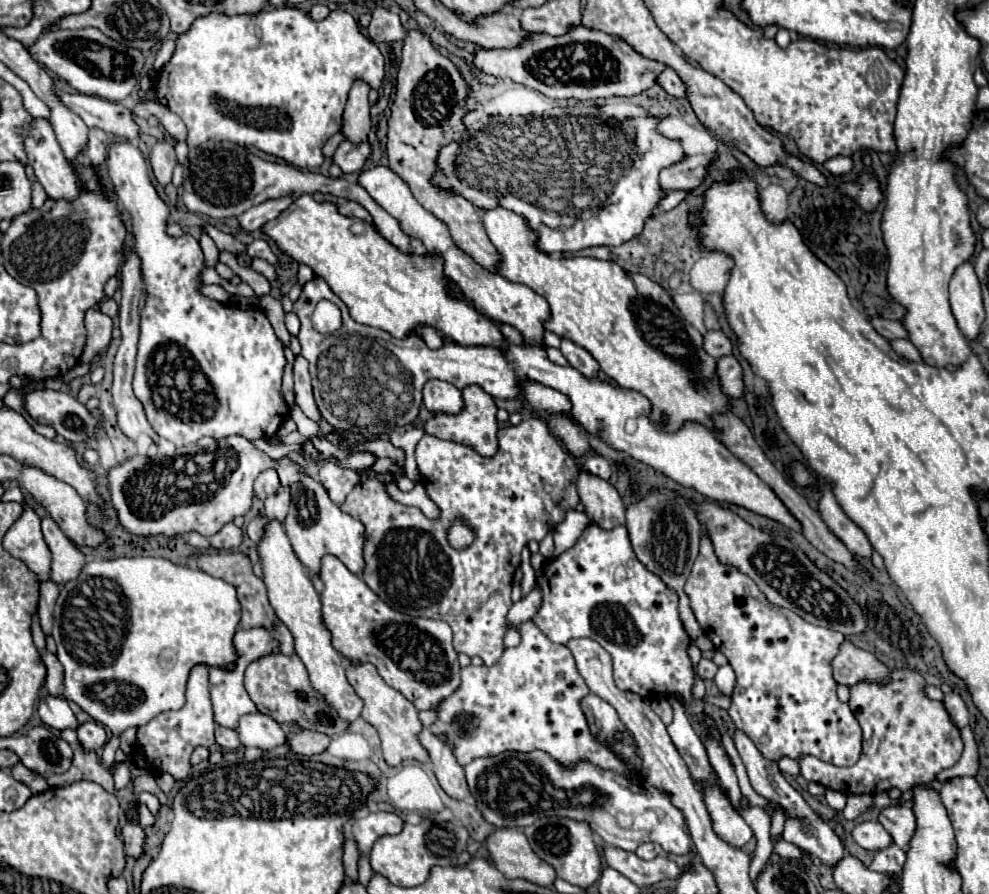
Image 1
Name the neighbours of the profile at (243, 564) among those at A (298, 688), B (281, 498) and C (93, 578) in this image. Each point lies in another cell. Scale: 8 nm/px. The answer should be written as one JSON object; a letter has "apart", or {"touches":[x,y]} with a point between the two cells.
{"A":{"touches":[286,655]},"B":"apart","C":{"touches":[227,583]}}

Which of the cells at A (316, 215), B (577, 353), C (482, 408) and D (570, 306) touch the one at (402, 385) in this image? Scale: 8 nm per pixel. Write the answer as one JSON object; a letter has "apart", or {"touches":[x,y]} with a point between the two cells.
{"A":{"touches":[353,318]},"B":{"touches":[580,371]},"C":{"touches":[481,387]},"D":{"touches":[638,392]}}

